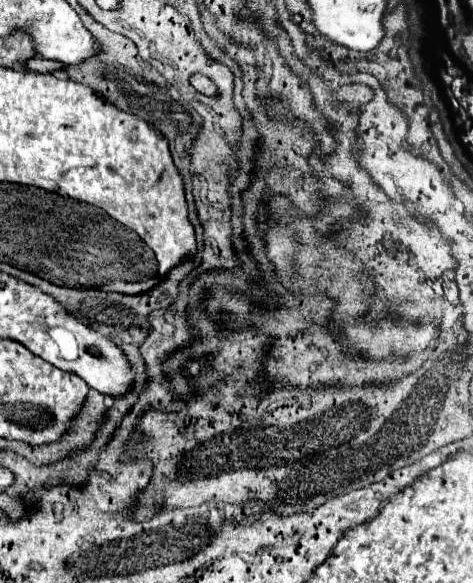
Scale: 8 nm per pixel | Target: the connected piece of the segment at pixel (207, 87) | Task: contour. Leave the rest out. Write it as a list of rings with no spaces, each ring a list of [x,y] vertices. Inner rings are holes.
[[[194,74],[194,76],[190,78],[190,84],[192,84],[200,94],[204,94],[204,96],[216,98],[216,94],[218,94],[216,84],[214,84],[212,80],[208,80],[208,76],[204,76],[204,74]]]

